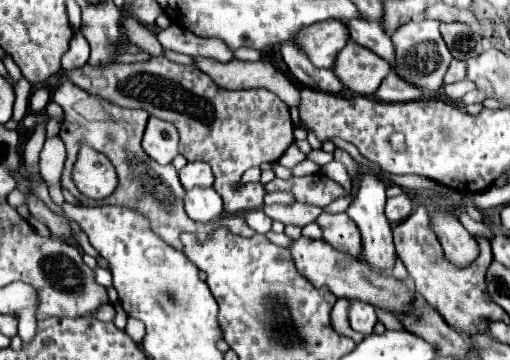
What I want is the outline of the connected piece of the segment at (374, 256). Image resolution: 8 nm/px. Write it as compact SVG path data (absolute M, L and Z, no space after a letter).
M362 174L358 180L358 192L354 202L348 206L346 214L356 222L356 226L360 228L362 234L362 242L364 242L364 260L372 266L376 266L378 270L392 270L394 260L396 260L396 250L394 250L394 242L392 242L392 228L390 222L384 216L384 204L386 204L386 182L376 176L376 174Z

